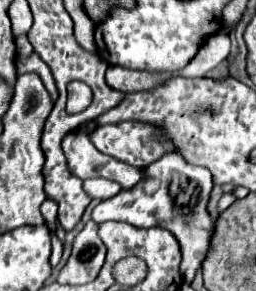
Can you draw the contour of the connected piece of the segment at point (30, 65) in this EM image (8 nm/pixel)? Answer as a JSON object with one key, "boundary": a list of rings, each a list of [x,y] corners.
{"boundary":[[[31,54],[29,58],[21,58],[21,56],[19,56],[19,58],[17,58],[17,70],[19,70],[19,74],[25,74],[25,72],[37,72],[37,74],[41,76],[41,80],[43,80],[47,92],[51,94],[51,100],[53,100],[53,102],[57,100],[59,92],[57,92],[55,80],[53,80],[53,76],[51,76],[51,70],[49,70],[49,66],[47,66],[37,54]]]}

